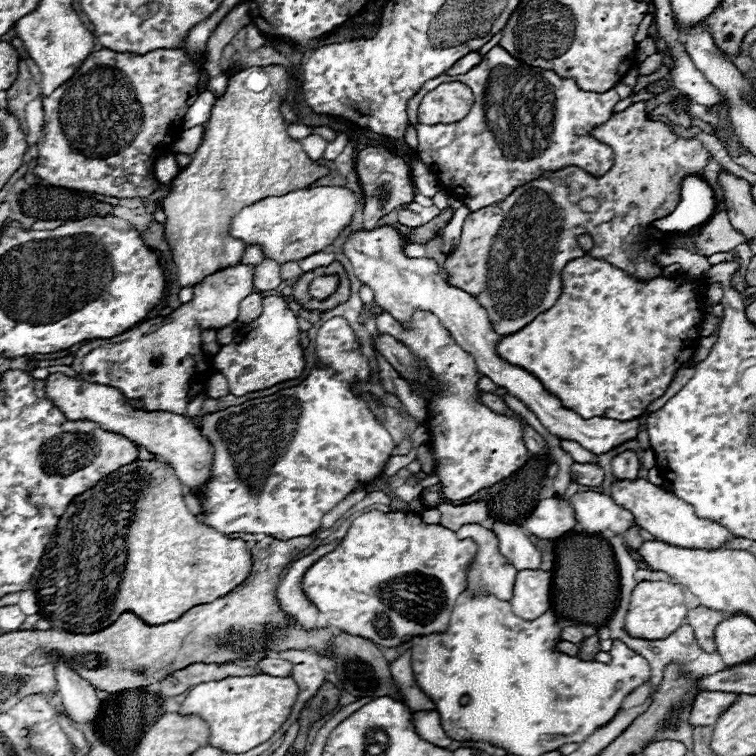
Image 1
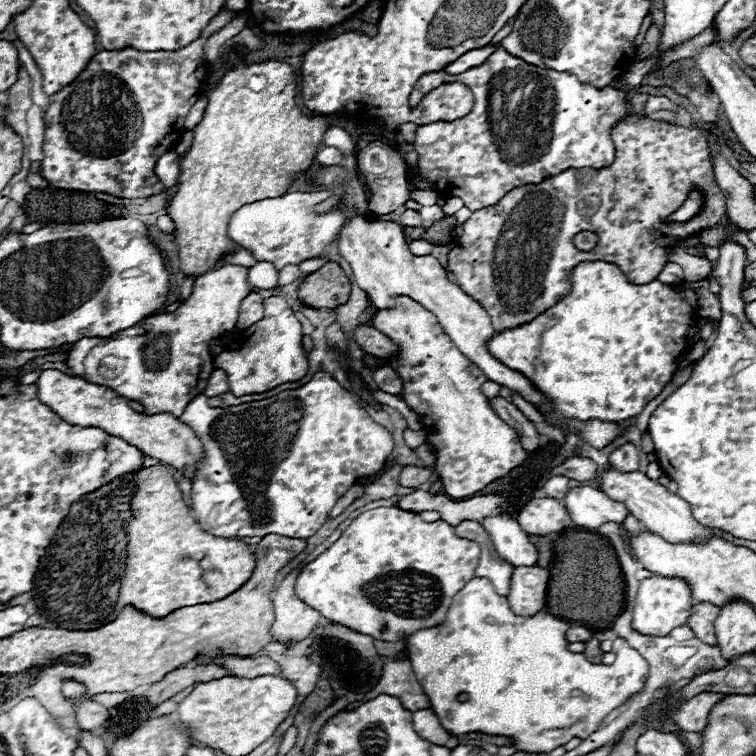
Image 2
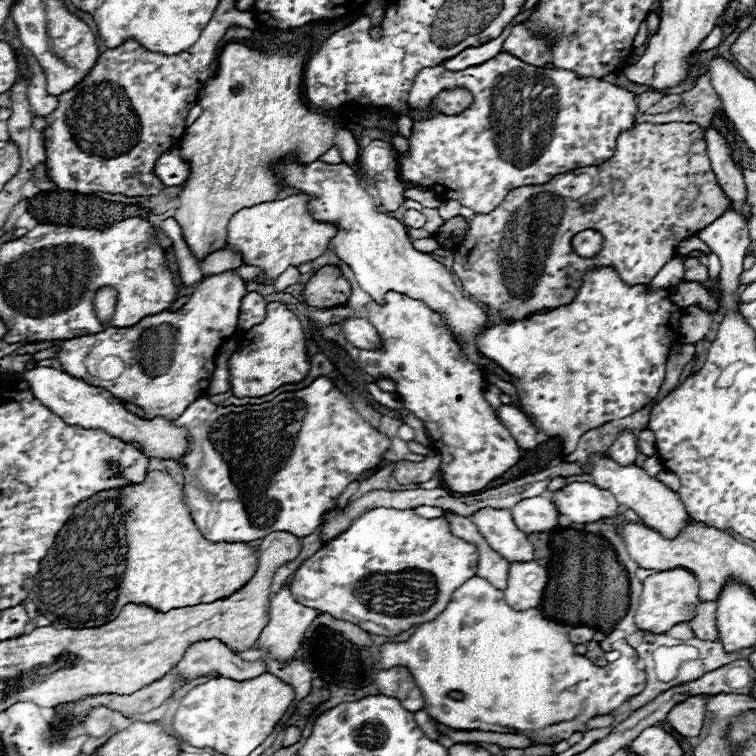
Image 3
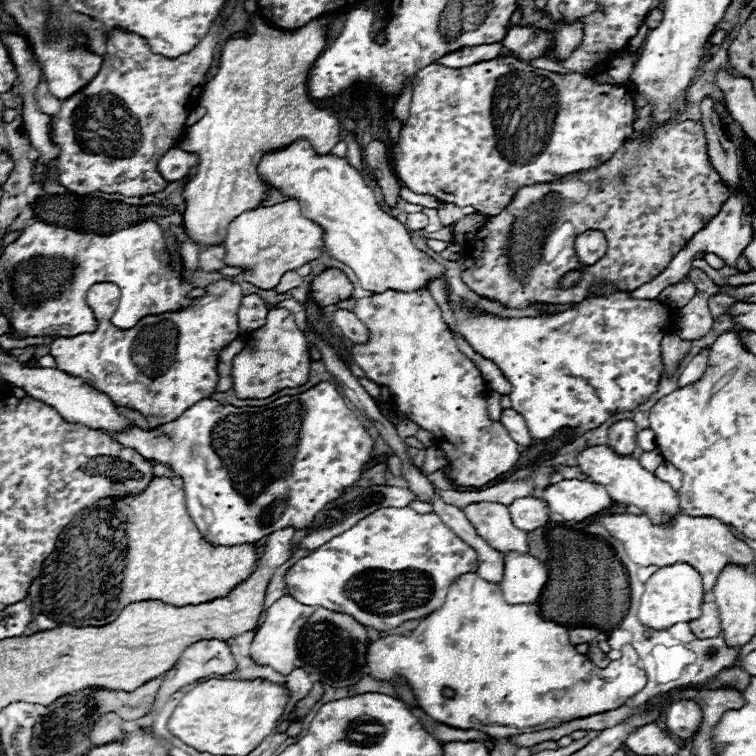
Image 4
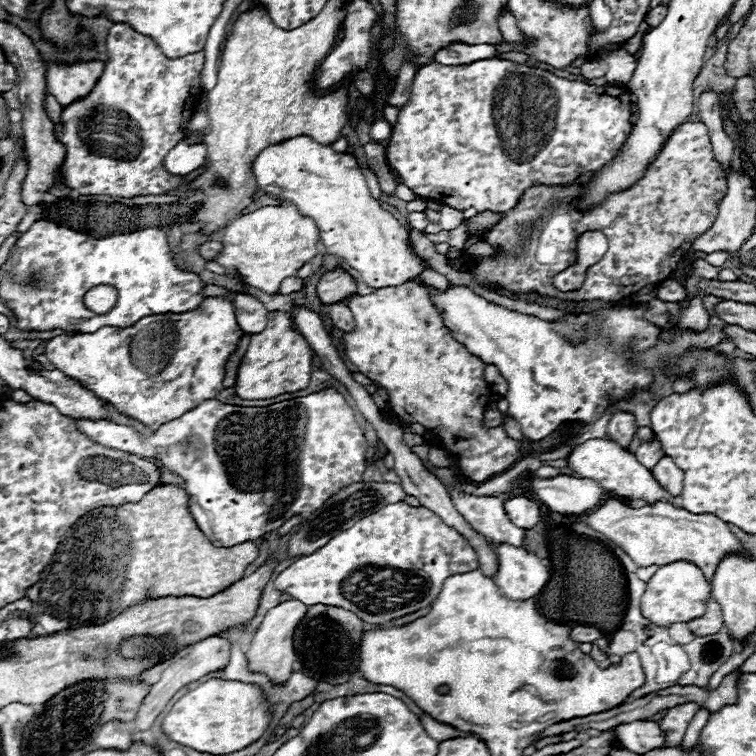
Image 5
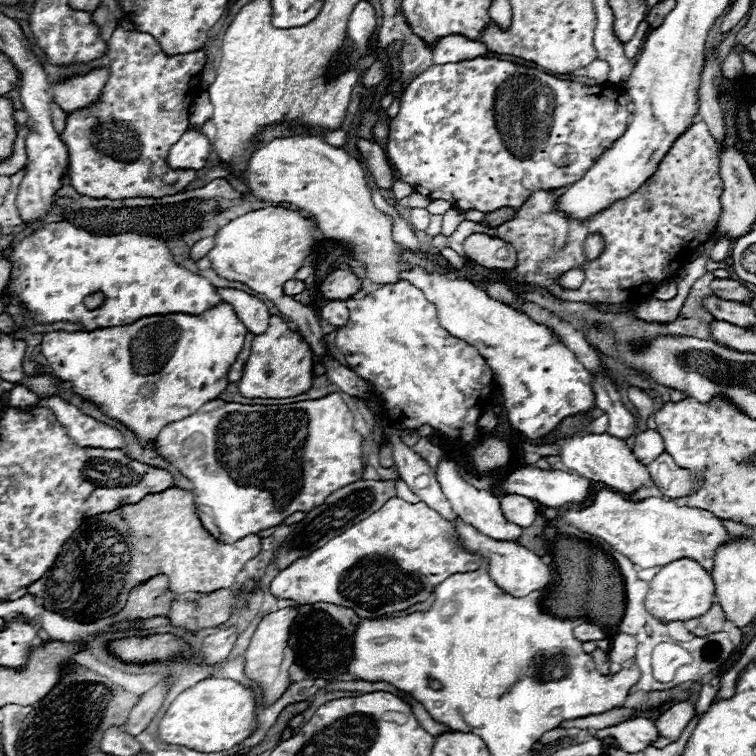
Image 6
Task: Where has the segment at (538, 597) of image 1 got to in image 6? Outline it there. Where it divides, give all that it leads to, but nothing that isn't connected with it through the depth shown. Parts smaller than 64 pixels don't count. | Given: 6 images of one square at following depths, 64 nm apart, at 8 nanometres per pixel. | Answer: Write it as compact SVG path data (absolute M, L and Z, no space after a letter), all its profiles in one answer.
M456 520L454 524L454 530L460 534L460 540L462 544L474 552L474 554L480 554L486 562L488 562L488 574L494 578L494 582L506 592L506 594L512 594L516 598L520 596L526 596L534 590L540 590L544 588L548 582L550 582L550 570L548 570L548 564L542 562L540 556L536 556L534 552L530 552L528 548L516 544L516 542L494 542L492 538L486 538L484 534L478 534L478 530L474 530L474 526L466 524L464 520Z

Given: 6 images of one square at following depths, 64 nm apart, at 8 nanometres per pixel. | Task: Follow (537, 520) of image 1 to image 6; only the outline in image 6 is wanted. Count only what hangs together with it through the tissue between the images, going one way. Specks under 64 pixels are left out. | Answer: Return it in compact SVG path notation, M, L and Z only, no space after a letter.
M506 494L506 496L502 496L502 512L506 514L508 522L514 522L514 524L526 528L526 526L532 526L532 522L536 520L538 504L526 496Z

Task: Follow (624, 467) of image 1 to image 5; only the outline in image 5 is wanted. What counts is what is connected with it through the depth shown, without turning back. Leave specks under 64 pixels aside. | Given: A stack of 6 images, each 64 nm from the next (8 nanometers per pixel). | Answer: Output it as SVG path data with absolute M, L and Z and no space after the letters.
M616 412L608 422L608 438L626 450L630 450L630 442L634 438L636 430L638 430L638 426L636 426L634 416L626 414L626 412Z

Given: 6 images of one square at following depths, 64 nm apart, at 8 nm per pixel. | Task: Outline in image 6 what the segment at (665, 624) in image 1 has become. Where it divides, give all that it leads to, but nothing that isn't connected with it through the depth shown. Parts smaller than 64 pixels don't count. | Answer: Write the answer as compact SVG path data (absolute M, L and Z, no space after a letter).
M680 558L676 562L670 562L662 566L662 570L650 580L650 590L646 594L646 610L662 620L662 622L672 622L672 620L692 620L710 610L714 602L714 580L712 576L698 566L698 562Z

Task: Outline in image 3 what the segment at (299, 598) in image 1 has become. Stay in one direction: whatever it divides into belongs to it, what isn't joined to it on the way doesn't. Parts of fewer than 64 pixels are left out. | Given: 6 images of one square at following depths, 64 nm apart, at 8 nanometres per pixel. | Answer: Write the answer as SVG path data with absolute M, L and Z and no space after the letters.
M282 586L270 602L270 622L260 634L258 648L268 648L278 660L292 660L302 646L306 628L318 614L318 610L296 602L290 588Z

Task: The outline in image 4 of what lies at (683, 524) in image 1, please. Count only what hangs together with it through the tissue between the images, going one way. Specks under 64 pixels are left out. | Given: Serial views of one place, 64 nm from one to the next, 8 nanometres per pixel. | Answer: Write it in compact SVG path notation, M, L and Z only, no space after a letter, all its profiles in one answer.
M592 446L588 450L584 450L578 456L578 468L588 474L588 478L596 484L602 484L608 494L614 498L614 502L618 504L626 504L626 506L638 506L654 524L664 524L670 522L676 514L682 512L680 508L680 498L678 494L662 480L658 480L652 472L644 470L636 458L626 456L620 458L614 454L614 450L610 450L608 446Z

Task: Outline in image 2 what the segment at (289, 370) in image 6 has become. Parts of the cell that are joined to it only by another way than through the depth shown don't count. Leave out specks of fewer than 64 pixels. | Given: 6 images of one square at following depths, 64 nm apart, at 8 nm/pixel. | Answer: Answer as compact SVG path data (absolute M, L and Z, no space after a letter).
M270 296L264 300L264 318L258 320L256 324L252 324L250 328L246 328L240 338L230 344L228 350L220 352L216 358L214 358L214 366L216 368L222 368L228 376L228 386L230 386L230 392L234 396L244 396L244 394L260 394L260 392L266 392L266 390L272 390L276 388L278 384L284 384L284 382L294 382L294 380L300 380L306 370L308 370L308 358L306 358L306 352L302 348L302 326L298 322L298 318L294 316L294 312L288 308L286 300L280 298L280 296Z

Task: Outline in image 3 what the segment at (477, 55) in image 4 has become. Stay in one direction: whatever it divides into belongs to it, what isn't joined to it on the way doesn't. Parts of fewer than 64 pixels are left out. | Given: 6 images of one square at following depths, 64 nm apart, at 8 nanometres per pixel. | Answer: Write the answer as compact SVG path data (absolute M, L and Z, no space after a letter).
M506 34L498 36L494 42L486 42L482 46L464 50L462 54L450 58L450 62L444 62L444 66L446 66L446 70L464 70L464 68L470 68L470 66L478 66L478 64L494 58L494 54L502 52L504 40L506 40Z

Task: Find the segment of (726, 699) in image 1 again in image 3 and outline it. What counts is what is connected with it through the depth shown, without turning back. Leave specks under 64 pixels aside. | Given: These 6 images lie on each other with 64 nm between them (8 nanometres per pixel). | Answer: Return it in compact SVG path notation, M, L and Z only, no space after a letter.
M700 694L700 696L688 698L686 702L680 702L678 706L674 706L674 710L668 714L670 726L682 736L698 736L704 724L708 696L710 694Z

